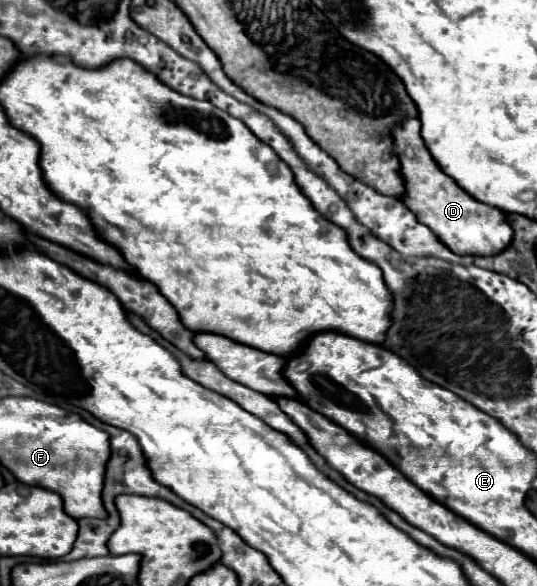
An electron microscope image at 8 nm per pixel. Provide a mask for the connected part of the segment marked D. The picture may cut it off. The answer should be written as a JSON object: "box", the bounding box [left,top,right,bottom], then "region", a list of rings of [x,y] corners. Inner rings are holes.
{"box":[391,118,513,256],"region":[[[407,118],[397,130],[393,130],[391,136],[395,140],[395,150],[401,162],[401,176],[405,178],[405,198],[401,200],[405,206],[409,206],[421,224],[429,226],[429,230],[433,230],[433,234],[437,234],[437,238],[445,242],[445,246],[455,254],[495,256],[509,246],[513,240],[513,228],[507,224],[505,214],[475,200],[441,170],[423,144],[421,124],[417,118]]]}

